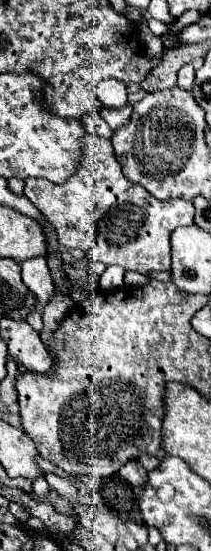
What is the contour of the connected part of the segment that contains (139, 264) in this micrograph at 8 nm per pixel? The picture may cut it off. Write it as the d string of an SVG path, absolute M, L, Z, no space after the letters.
M87 134L83 140L83 158L75 170L75 174L63 184L51 184L45 178L27 178L23 194L31 200L31 204L53 224L59 244L65 248L79 248L91 260L105 262L107 266L117 264L125 270L135 270L139 274L149 274L153 270L169 270L171 268L171 242L169 236L177 226L193 224L193 204L185 200L157 200L143 186L131 184L123 174L121 166L113 156L111 142L101 136Z

